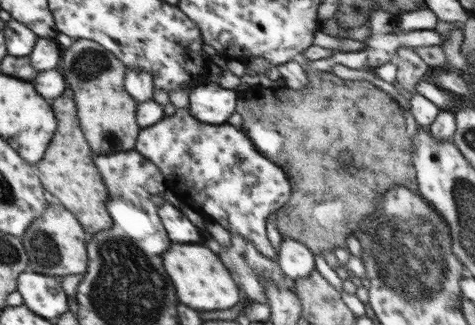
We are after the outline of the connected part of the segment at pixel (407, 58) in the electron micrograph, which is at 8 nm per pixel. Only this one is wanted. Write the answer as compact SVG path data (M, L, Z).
M412 47L398 49L398 65L396 81L402 85L402 89L410 95L416 93L417 83L424 77L424 74L431 69L425 61L416 53Z

